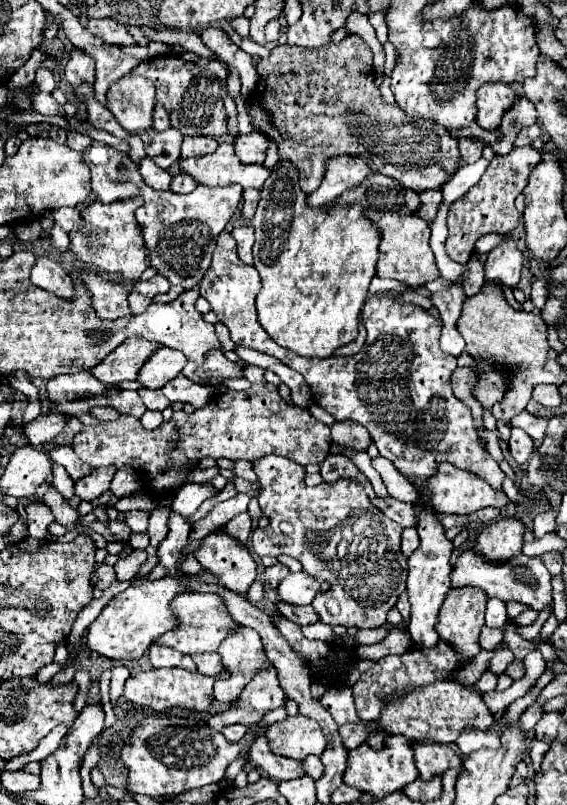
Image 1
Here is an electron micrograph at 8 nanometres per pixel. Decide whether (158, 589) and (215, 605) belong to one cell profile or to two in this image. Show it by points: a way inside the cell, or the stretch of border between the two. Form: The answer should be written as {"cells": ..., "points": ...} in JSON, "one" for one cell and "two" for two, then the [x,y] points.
{"cells":"two","points":[[154,643],[157,638],[178,626],[178,618],[171,610],[171,602],[181,594],[194,591]]}

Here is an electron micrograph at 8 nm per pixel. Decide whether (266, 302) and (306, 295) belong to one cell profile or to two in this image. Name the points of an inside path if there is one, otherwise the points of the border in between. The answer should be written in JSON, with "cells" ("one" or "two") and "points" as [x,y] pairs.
{"cells":"one","points":[[284,292]]}

